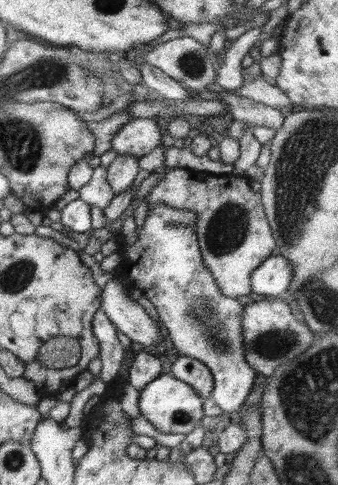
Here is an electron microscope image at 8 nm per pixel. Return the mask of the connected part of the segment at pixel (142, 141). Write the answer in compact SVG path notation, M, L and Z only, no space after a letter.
M131 118L112 138L111 149L141 159L162 144L159 125L154 119Z

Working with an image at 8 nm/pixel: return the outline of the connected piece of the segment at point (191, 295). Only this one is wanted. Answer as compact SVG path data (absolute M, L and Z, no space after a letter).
M157 204L148 210L146 221L137 233L137 239L128 245L121 237L118 253L122 257L120 276L130 282L132 288L139 288L157 308L158 316L168 329L169 338L180 355L202 362L214 379L214 389L209 397L224 413L232 416L238 413L253 388L258 374L246 363L246 348L242 339L242 313L247 300L224 296L212 273L205 267L194 228L197 216L191 210L182 210Z

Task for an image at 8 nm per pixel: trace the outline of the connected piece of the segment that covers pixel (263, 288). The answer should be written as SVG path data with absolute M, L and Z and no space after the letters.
M270 256L251 274L251 289L266 298L279 298L286 294L293 277L293 266L283 256Z

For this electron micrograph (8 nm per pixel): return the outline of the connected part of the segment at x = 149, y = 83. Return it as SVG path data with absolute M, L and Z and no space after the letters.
M142 61L138 67L142 75L142 84L150 88L154 96L175 101L190 98L188 89L184 89L178 81L154 65Z

